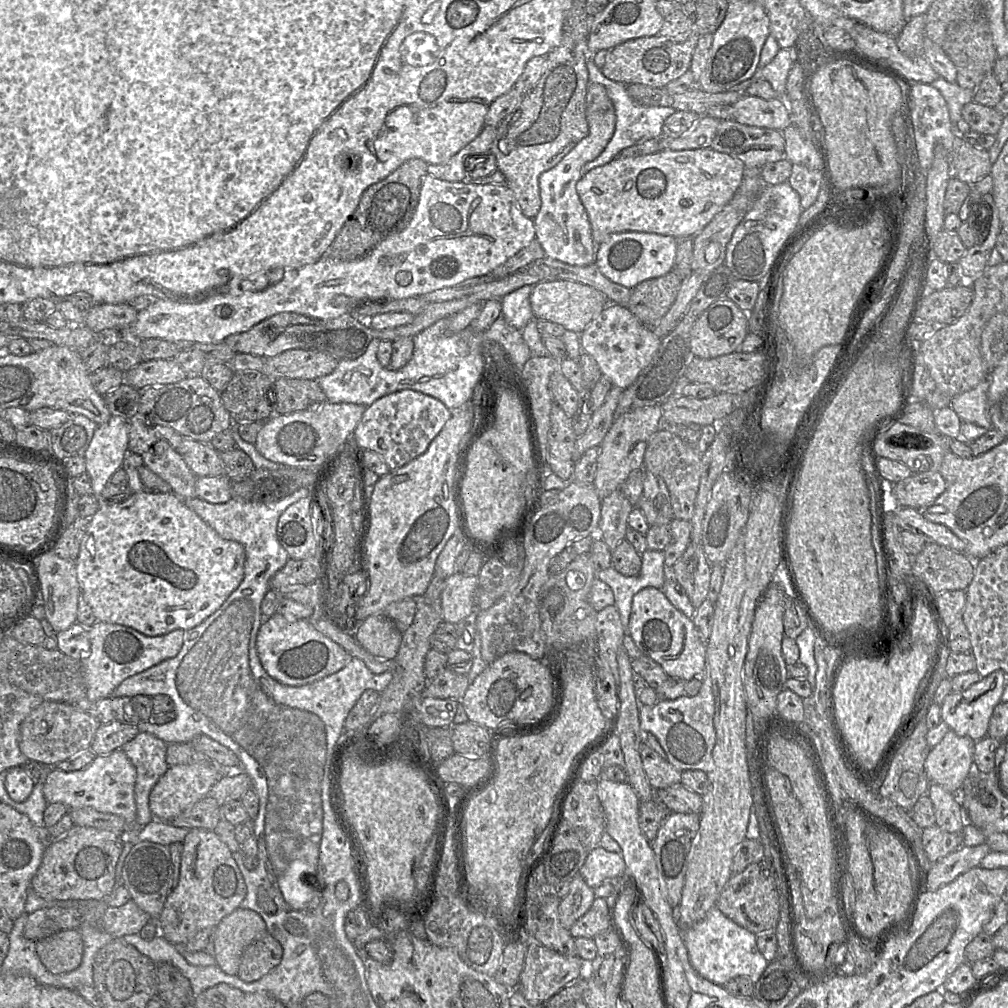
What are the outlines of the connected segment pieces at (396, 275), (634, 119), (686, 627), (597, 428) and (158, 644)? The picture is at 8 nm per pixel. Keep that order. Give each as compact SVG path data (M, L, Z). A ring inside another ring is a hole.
M428 174L422 180L418 203L408 223L400 231L386 237L364 257L352 261L322 257L315 263L308 264L297 269L286 268L283 279L280 282L269 285L262 291L240 292L236 294L209 297L199 304L181 304L169 300L157 299L146 309L138 311L136 321L127 329L121 330L120 336L123 339L131 339L133 341L158 338L176 344L218 344L222 343L230 335L247 332L261 321L283 312L297 313L317 320L334 319L343 314L350 313L357 305L366 301L417 298L439 289L459 285L471 278L489 275L495 269L503 265L507 260L515 256L519 251L529 246L535 238L536 229L534 220L526 217L522 213L512 190L506 184L478 185L469 180L449 182L435 178Z
M587 60L587 67L589 82L601 84L606 88L607 94L615 108L616 127L613 137L605 150L595 160L583 166L582 176L594 168L611 162L626 148L650 139L660 138L665 120L676 112L672 107L651 107L638 104L629 96L625 84L609 80L591 60Z
M646 587L633 596L628 630L643 655L657 662L668 676L689 681L701 675L706 643L693 621L674 607L661 590Z
M613 386L607 394L602 406L593 413L589 426L584 434L577 438L574 449L574 465L590 448L599 447L611 428L619 398L625 389Z
M97 621L89 629L89 655L81 660L86 683L86 697L97 701L111 697L114 690L128 677L175 657L184 642L185 630L177 629L166 635L146 636L130 627Z

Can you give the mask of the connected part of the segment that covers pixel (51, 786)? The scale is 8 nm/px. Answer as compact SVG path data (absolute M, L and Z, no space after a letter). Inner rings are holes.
M122 748L107 755L97 755L87 767L66 772L51 771L43 783L43 794L48 803L63 803L70 809L91 807L97 811L123 817L136 824L135 783L137 771Z

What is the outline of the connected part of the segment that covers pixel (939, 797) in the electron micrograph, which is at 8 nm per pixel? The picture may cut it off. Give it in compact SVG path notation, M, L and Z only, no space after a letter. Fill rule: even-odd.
M931 784L927 794L933 803L936 825L949 833L962 832L966 824L966 816L959 795L946 791L938 784Z

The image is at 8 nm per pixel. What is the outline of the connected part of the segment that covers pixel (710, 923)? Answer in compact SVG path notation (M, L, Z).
M717 906L709 910L704 919L691 929L681 933L691 965L700 976L715 984L725 985L735 977L748 977L756 983L769 964L757 947L757 935L726 917Z

